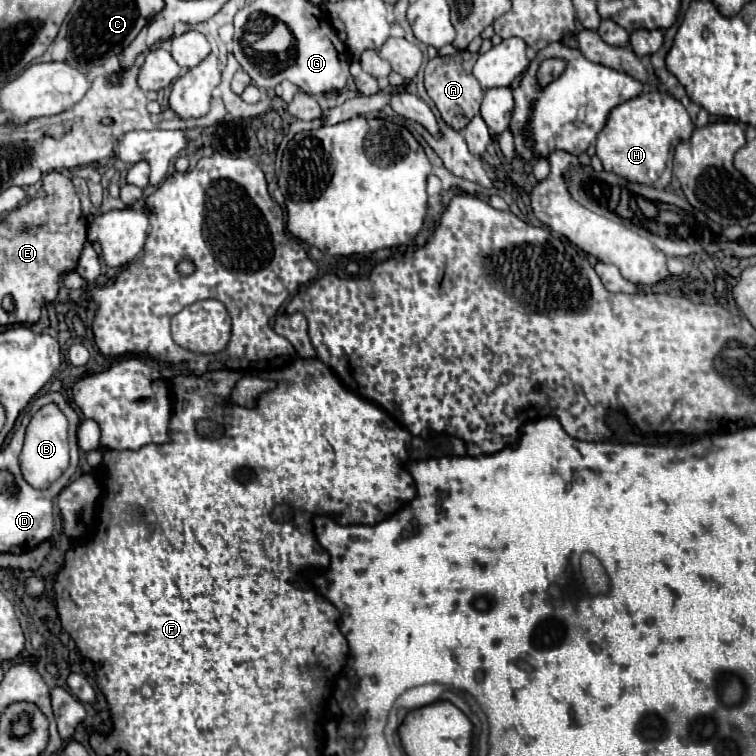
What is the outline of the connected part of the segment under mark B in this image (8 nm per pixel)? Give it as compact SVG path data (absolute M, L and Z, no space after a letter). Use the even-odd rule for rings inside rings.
M46 404L32 416L26 428L26 440L20 454L20 468L30 486L48 488L69 466L67 428L67 419L56 404Z

